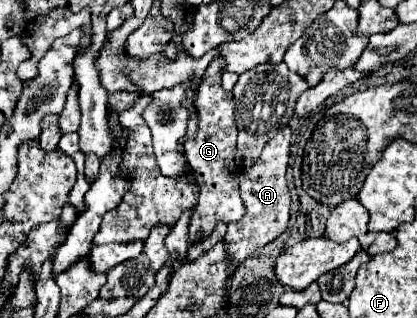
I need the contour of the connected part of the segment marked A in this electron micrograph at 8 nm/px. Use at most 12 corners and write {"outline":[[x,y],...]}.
{"outline":[[290,128],[240,174],[246,214],[226,232],[232,266],[290,220]]}

